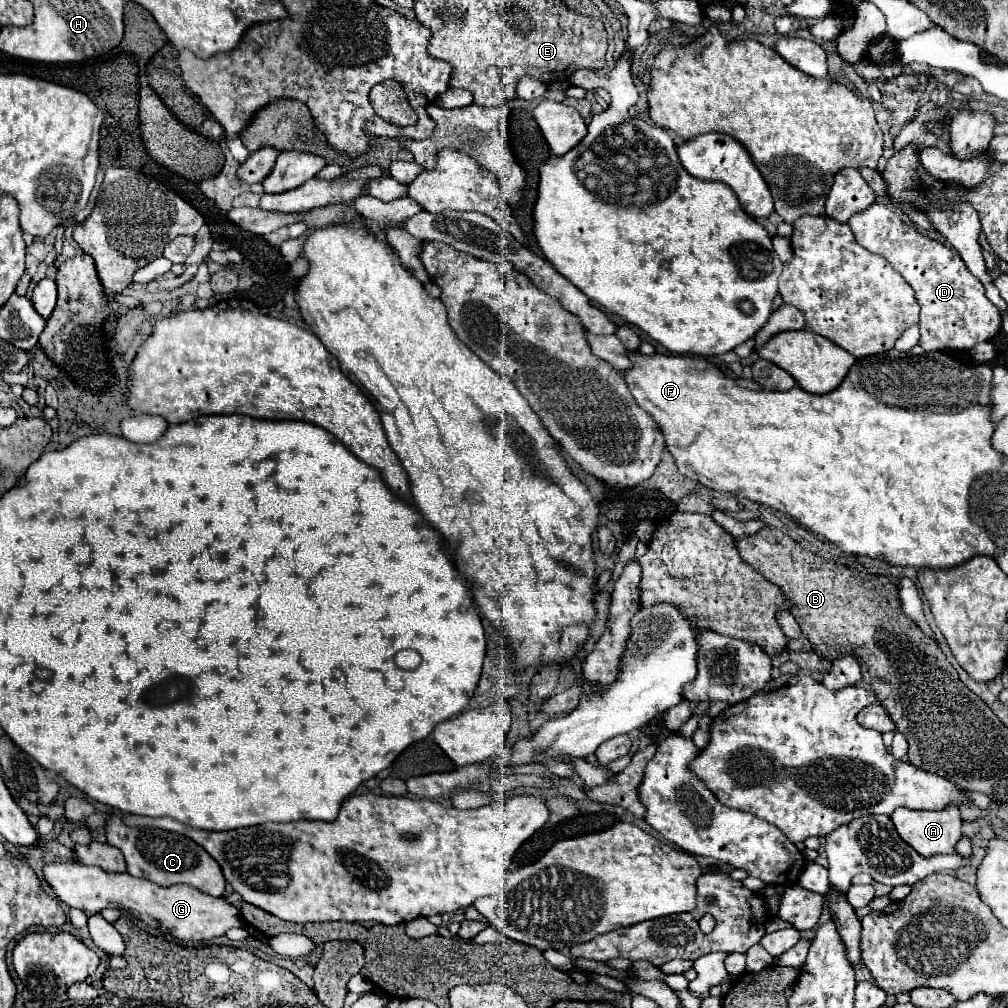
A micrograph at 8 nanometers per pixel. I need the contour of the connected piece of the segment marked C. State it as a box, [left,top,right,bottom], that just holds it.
[106,815,226,897]

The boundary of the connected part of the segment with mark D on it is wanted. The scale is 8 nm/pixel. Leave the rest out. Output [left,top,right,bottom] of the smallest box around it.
[848,203,1002,351]

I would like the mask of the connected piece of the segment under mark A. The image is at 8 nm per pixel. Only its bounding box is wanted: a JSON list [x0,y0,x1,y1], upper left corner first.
[890,807,962,857]

